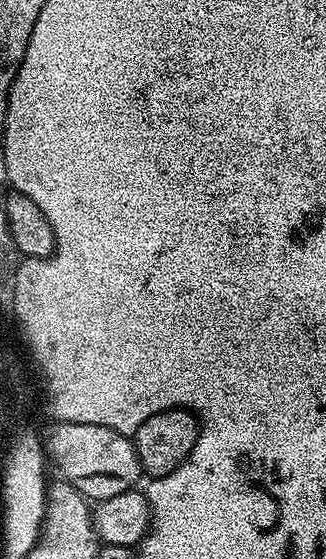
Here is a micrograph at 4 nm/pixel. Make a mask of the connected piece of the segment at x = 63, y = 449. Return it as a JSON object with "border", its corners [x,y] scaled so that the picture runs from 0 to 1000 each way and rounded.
{"border":[[[178,755],[169,766],[135,780],[135,796],[150,828],[178,835],[175,850],[202,859],[233,877],[245,877],[255,887],[279,898],[356,891],[356,884],[380,884],[414,871],[423,852],[439,850],[436,835],[423,825],[423,814],[411,803],[408,785],[380,775],[334,767],[331,762],[294,762],[291,758],[209,758]]]}

